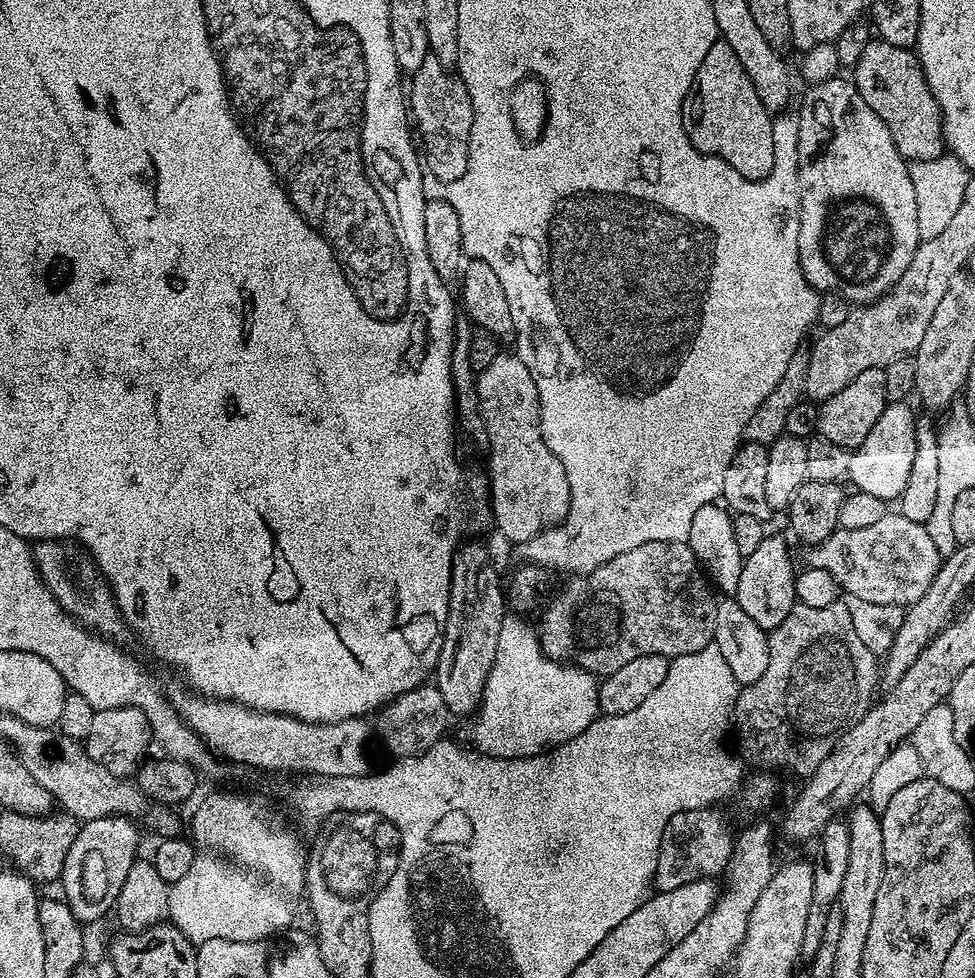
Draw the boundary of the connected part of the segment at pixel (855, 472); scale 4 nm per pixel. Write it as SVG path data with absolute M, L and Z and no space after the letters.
M894 400L885 403L878 422L866 434L862 446L851 449L848 480L851 487L858 492L874 494L886 502L899 501L902 490L906 490L906 481L910 479L910 470L914 463L914 430L917 413L912 412L911 403Z

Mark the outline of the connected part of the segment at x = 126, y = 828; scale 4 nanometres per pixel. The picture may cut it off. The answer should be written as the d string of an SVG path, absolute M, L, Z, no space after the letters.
M127 816L83 821L78 838L70 846L70 854L66 854L66 866L59 878L59 883L64 884L62 899L81 922L100 920L115 909L122 882L138 859L140 832L136 828L139 828L137 821Z

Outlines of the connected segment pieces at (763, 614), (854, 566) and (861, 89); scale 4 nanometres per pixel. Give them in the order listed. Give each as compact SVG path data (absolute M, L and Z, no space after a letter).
M765 535L762 546L754 550L754 554L744 557L742 578L738 578L738 590L734 599L738 607L746 614L746 618L754 618L762 630L771 634L782 622L786 622L786 614L796 607L797 569L792 569L792 556L788 553L788 544L780 536Z
M889 510L878 522L866 530L837 528L830 538L807 549L804 564L809 568L826 570L837 589L854 600L875 604L907 606L918 602L934 582L942 563L942 551L929 529L918 522L910 522L899 510Z
M873 38L866 50L862 50L862 58L858 58L854 83L858 94L866 98L866 106L870 106L870 110L874 110L874 114L886 122L886 130L890 130L894 146L905 160L929 160L945 155L940 107L913 49L890 46L890 42Z

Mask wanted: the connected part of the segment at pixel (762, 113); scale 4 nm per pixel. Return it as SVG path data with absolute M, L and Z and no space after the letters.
M723 38L713 39L684 100L684 129L693 146L702 154L722 158L747 180L765 180L774 170L773 119L773 113L762 106L738 54Z

